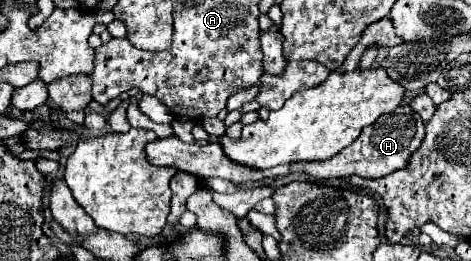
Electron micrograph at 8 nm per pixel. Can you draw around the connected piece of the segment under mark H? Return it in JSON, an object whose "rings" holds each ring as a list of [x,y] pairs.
{"rings":[[[399,106],[395,112],[377,118],[371,126],[363,128],[359,138],[343,148],[337,156],[327,162],[307,162],[307,164],[289,164],[289,172],[305,172],[309,178],[345,178],[345,176],[361,176],[361,178],[379,178],[387,176],[401,166],[407,166],[411,154],[421,146],[425,138],[425,124],[409,106]]]}

